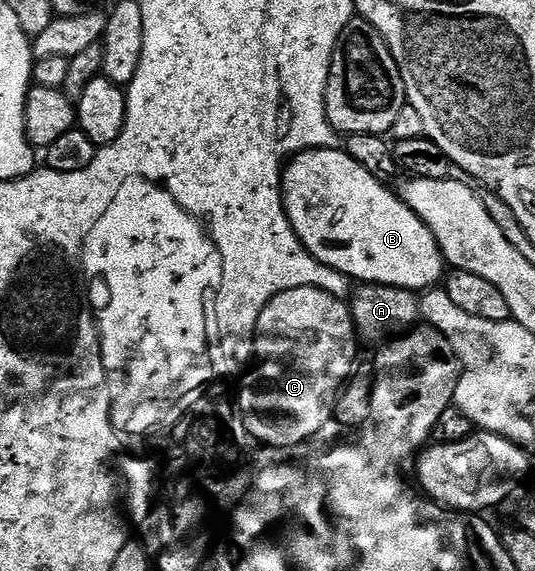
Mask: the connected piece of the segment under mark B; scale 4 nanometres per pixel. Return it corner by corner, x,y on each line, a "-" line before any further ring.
342,148
337,149
306,149
304,153
296,153
288,160
283,171
283,183
281,192
283,195
283,209
287,212
289,223
293,231
299,236
304,247
321,263
333,267
339,273
344,273
352,282
366,283
368,285
392,285
398,289
409,289
412,291
426,291
438,286
445,277
445,262
443,253
439,250
437,239
429,231
429,227
419,218
415,212
405,204
402,196
398,192
390,193
388,187
382,180
370,174
369,171
353,159

